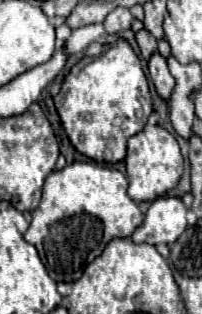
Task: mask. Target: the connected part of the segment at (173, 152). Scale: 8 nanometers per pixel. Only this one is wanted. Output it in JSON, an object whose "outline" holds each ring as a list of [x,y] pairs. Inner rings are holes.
{"outline":[[[145,125],[143,131],[139,131],[129,139],[125,165],[127,165],[127,179],[129,179],[127,193],[135,203],[155,201],[163,197],[179,183],[183,175],[183,155],[179,151],[179,145],[175,137],[159,125]]]}

